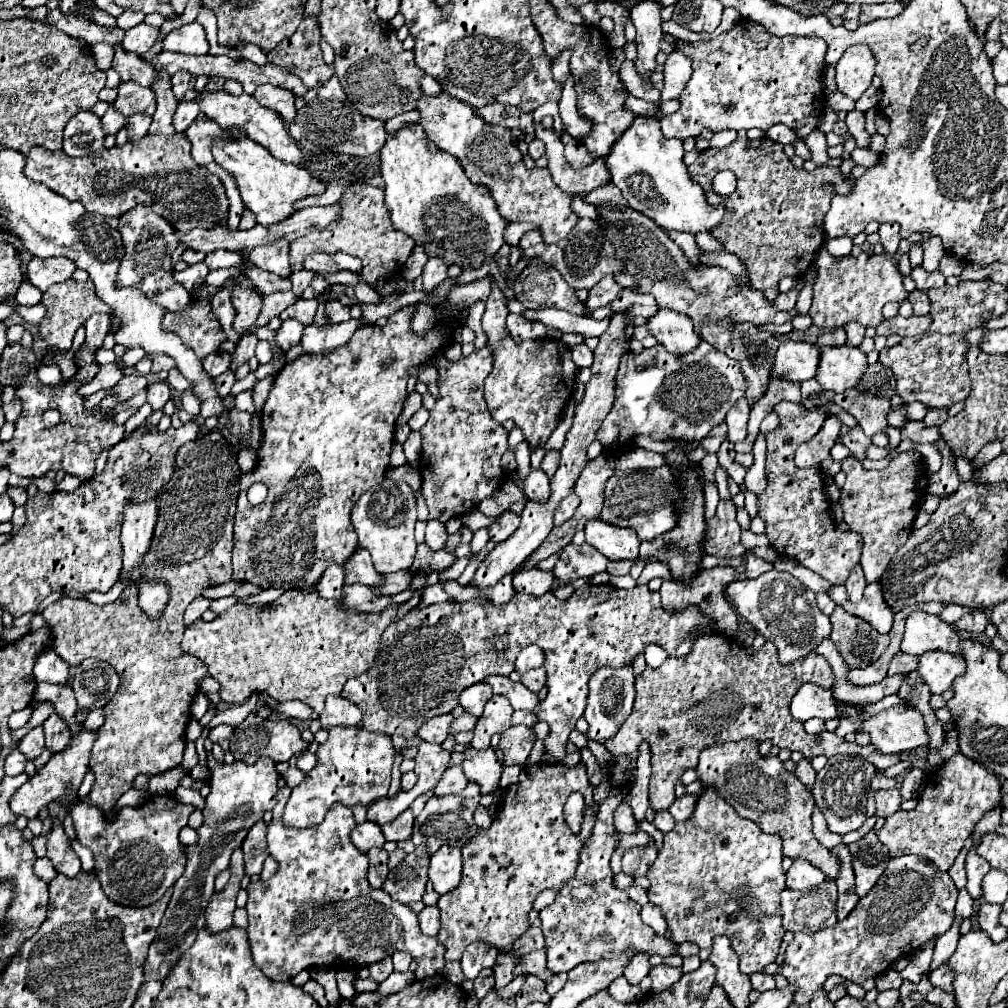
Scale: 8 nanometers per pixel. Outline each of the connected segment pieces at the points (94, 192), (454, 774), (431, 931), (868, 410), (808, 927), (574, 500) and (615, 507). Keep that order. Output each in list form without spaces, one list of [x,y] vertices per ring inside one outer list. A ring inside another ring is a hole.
[[[174,132],[174,136],[148,134],[140,142],[128,140],[124,146],[114,146],[110,150],[100,148],[82,158],[70,158],[62,150],[52,152],[34,146],[26,156],[24,174],[68,200],[82,202],[90,214],[122,216],[136,204],[146,204],[154,206],[178,232],[214,228],[226,218],[230,202],[222,180],[212,176],[208,168],[196,164],[190,150],[192,144],[182,132]]]
[[[450,766],[450,768],[444,772],[440,784],[434,788],[434,794],[436,794],[436,796],[458,794],[458,792],[462,792],[462,790],[466,788],[466,784],[468,784],[468,780],[466,780],[462,768],[460,768],[460,766]]]
[[[426,906],[420,914],[418,914],[418,922],[424,934],[428,936],[436,936],[438,928],[440,928],[440,910],[436,906]]]
[[[852,388],[842,393],[835,393],[834,404],[842,406],[846,412],[850,412],[856,418],[858,426],[862,426],[866,436],[886,434],[886,428],[888,428],[886,416],[892,410],[890,398],[870,394],[864,388]]]
[[[824,880],[806,892],[786,888],[780,904],[786,930],[794,934],[818,932],[832,926],[832,914],[836,910],[836,882]]]
[[[570,492],[570,496],[566,496],[566,498],[560,502],[560,506],[556,508],[556,512],[554,512],[554,524],[560,526],[560,524],[564,524],[566,520],[570,520],[570,516],[574,516],[578,504],[580,504],[578,496],[574,496],[574,492]]]
[[[660,466],[654,470],[616,470],[614,476],[606,484],[604,492],[604,508],[600,518],[612,526],[634,528],[640,540],[654,540],[674,528],[678,516],[674,512],[674,500],[680,490],[676,486],[674,470],[668,466]]]

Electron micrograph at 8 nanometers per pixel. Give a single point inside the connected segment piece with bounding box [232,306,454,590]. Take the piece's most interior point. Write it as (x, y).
(328, 423)

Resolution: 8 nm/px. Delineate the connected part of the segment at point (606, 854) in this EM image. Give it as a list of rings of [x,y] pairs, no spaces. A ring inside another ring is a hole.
[[[618,788],[610,790],[608,798],[600,804],[594,832],[580,854],[578,870],[574,880],[570,880],[556,896],[554,904],[540,912],[542,930],[546,936],[548,968],[558,972],[570,972],[570,968],[582,962],[594,962],[602,958],[618,958],[630,952],[644,952],[648,956],[672,956],[678,952],[678,944],[658,936],[650,926],[644,926],[640,918],[642,906],[628,898],[624,890],[612,884],[610,858],[618,846],[618,834],[614,828],[614,810],[624,800]]]

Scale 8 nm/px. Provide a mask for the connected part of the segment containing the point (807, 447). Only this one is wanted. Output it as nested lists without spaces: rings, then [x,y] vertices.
[[[836,416],[826,418],[826,422],[820,428],[820,432],[812,440],[804,442],[796,450],[798,468],[810,468],[810,466],[820,464],[824,458],[828,458],[830,456],[830,448],[834,446],[834,442],[836,442],[836,438],[840,434],[840,426],[842,426],[840,418],[836,418]]]

